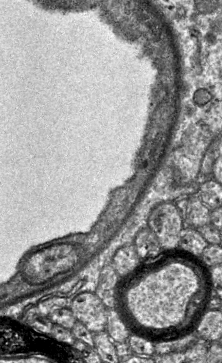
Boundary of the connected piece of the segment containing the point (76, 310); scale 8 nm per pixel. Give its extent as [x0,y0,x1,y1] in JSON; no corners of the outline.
[70,293,107,334]

